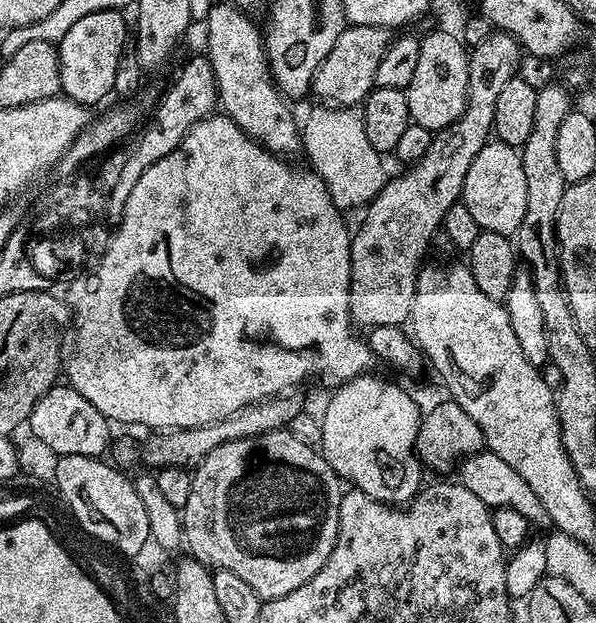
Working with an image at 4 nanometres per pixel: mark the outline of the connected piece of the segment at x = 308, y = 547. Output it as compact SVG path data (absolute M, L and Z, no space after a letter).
M288 428L267 431L263 435L223 443L215 451L211 451L211 455L201 461L201 464L192 470L192 474L191 496L188 497L184 509L180 510L183 545L188 556L209 566L210 570L222 569L239 575L239 579L245 580L251 586L251 591L255 591L255 595L261 597L262 602L279 599L283 595L291 595L291 591L295 591L295 587L303 587L303 583L307 583L307 579L314 577L319 571L319 567L323 567L323 563L327 563L339 535L339 507L341 506L343 482L337 476L337 472L327 463L325 456L314 446L299 443L299 439L295 439L295 435L291 435Z

